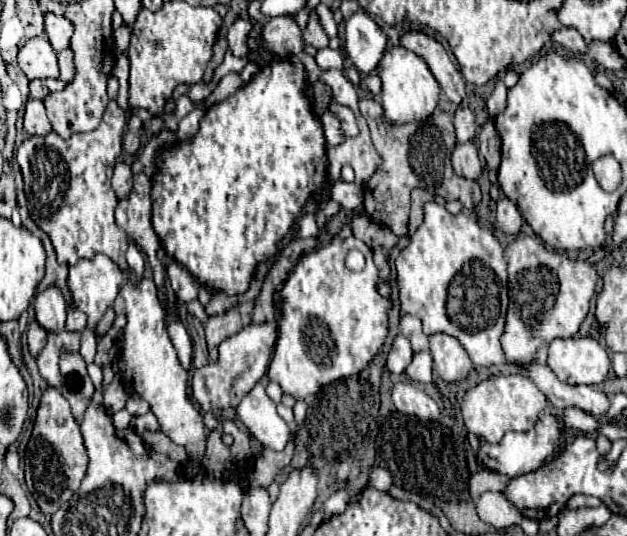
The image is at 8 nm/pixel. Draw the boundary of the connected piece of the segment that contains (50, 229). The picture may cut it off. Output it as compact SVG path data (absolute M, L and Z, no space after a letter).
M110 100L96 130L74 134L68 140L62 140L56 132L28 136L16 150L16 162L20 164L24 178L28 214L52 240L60 264L76 264L80 258L90 258L96 252L102 252L124 272L130 272L124 258L128 236L116 226L114 210L118 198L110 186L114 164L122 154L124 130L126 116L118 104Z

